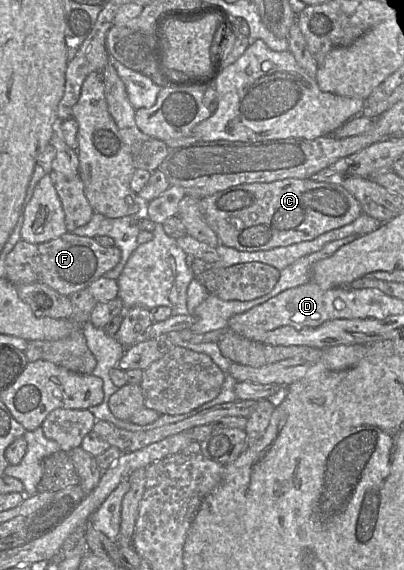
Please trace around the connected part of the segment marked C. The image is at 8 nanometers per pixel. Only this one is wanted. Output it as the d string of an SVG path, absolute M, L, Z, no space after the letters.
M296 178L232 186L201 199L200 203L205 221L218 236L220 244L242 252L267 251L311 241L326 232L352 223L362 213L360 203L343 187Z

